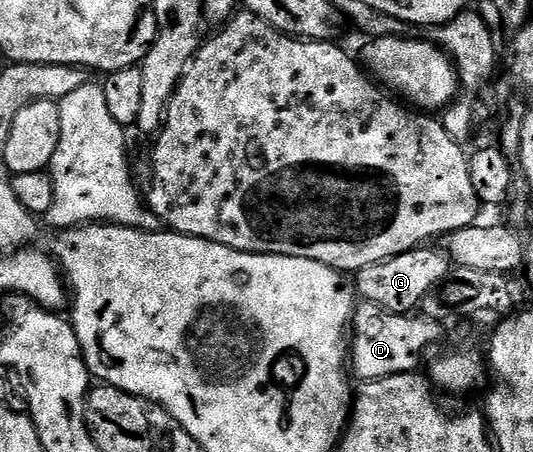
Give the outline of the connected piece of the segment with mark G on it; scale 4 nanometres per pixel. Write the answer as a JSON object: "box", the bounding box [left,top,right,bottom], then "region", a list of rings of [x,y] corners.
{"box":[355,248,451,314],"region":[[[405,248],[393,258],[383,260],[379,264],[367,264],[367,268],[356,271],[355,294],[358,299],[370,302],[376,306],[382,306],[392,314],[413,314],[416,306],[432,292],[436,291],[450,277],[451,263],[440,249],[429,250],[430,248]]]}

